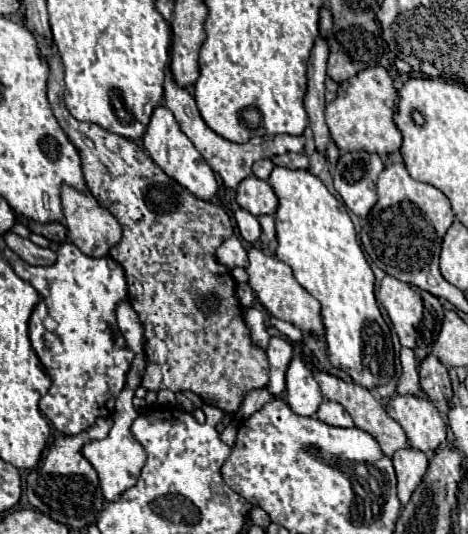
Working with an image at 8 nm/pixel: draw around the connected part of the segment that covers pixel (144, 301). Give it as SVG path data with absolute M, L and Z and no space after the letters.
M34 33L40 55L50 65L48 77L48 101L60 127L68 135L70 143L78 149L82 161L82 173L90 193L110 209L110 213L122 225L122 239L110 247L108 255L122 265L128 283L128 301L138 313L146 335L146 371L142 375L142 387L148 391L170 389L174 393L192 391L206 405L218 407L226 413L236 413L242 399L252 389L262 389L268 383L268 359L264 351L258 351L250 343L246 323L242 319L242 307L234 293L234 279L226 267L214 259L214 251L228 239L232 223L228 213L204 199L194 197L186 187L168 177L134 141L102 129L96 123L76 121L64 107L64 65L56 43L40 33Z

